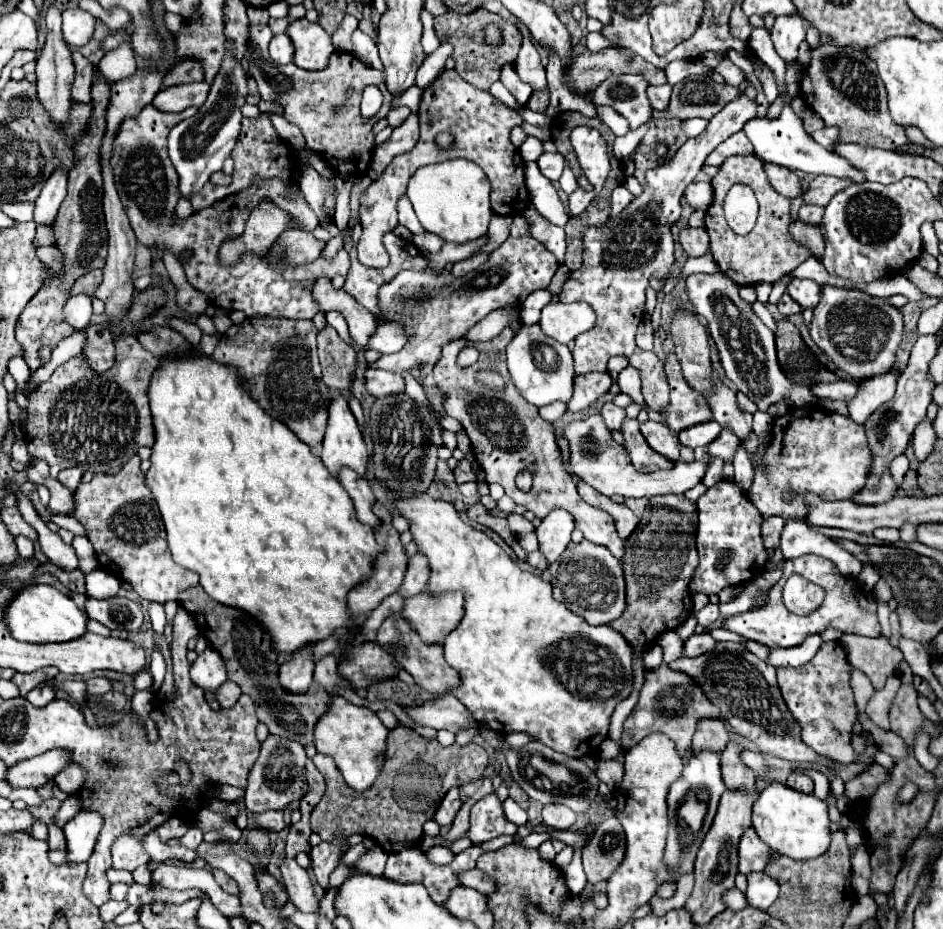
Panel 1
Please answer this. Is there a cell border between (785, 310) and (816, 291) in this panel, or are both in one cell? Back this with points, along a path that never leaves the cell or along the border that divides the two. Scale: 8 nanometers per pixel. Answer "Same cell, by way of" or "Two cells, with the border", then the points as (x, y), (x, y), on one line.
Two cells, with the border (787, 292), (796, 302), (798, 302), (799, 307), (802, 307), (803, 309)

